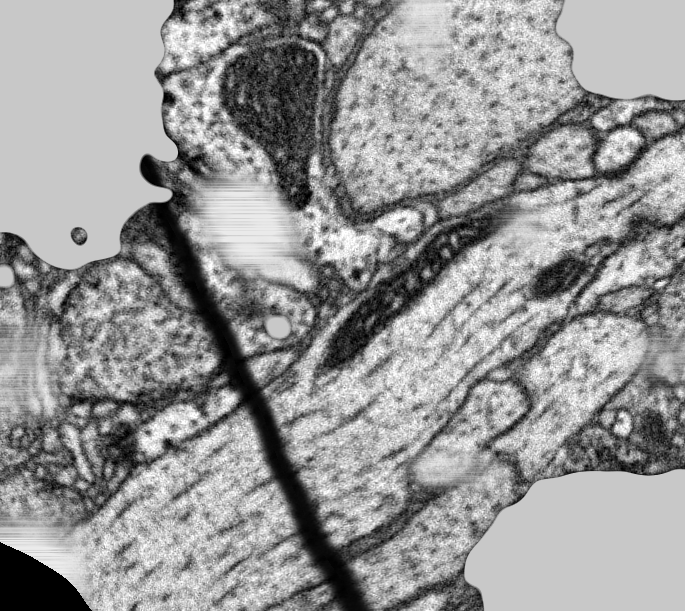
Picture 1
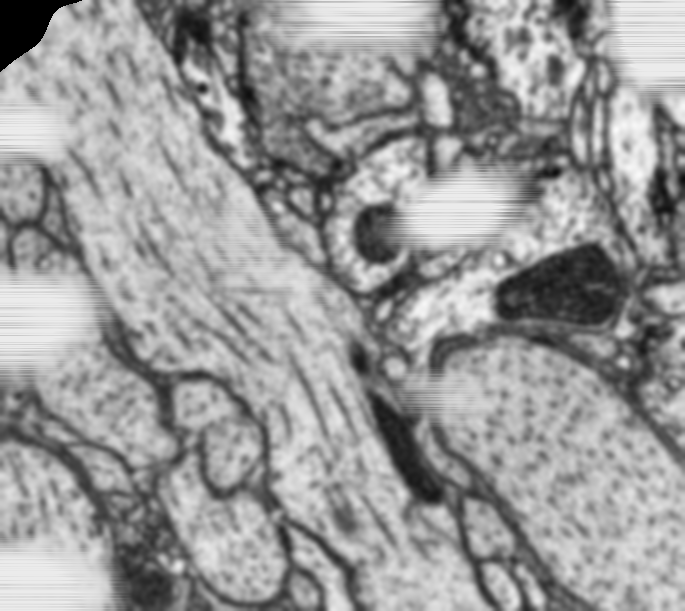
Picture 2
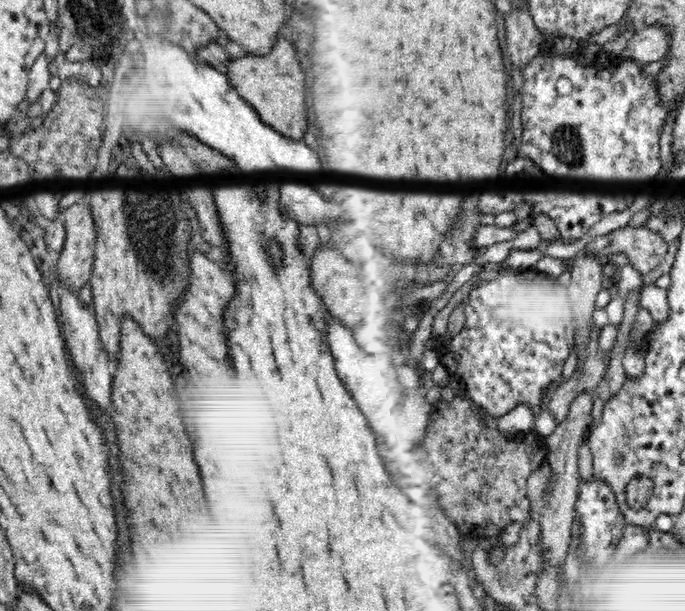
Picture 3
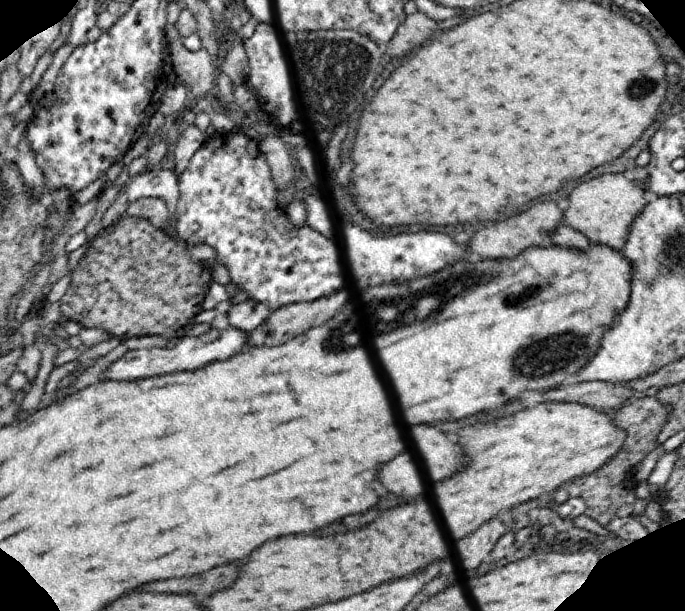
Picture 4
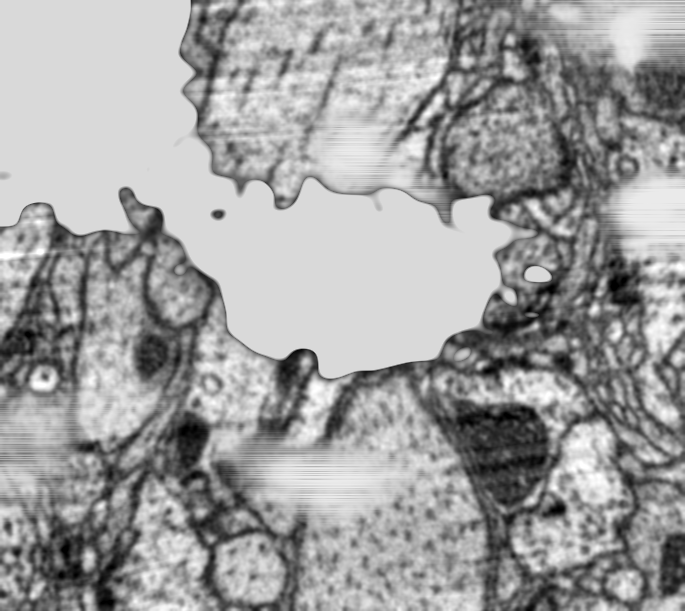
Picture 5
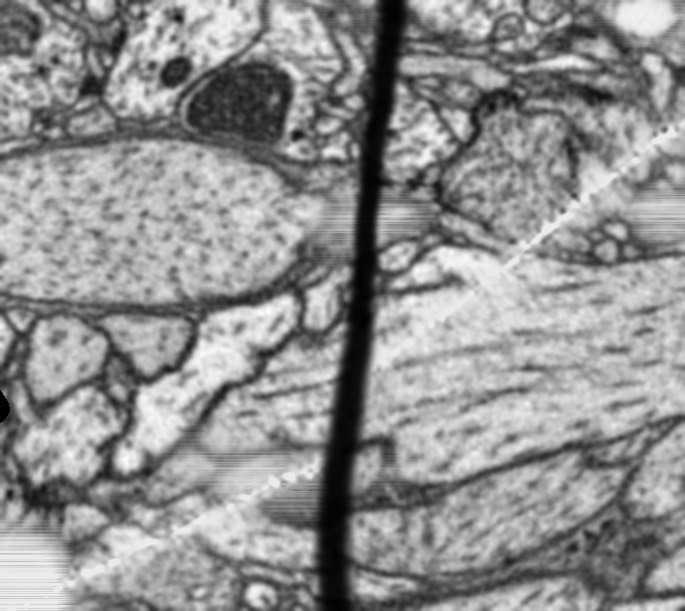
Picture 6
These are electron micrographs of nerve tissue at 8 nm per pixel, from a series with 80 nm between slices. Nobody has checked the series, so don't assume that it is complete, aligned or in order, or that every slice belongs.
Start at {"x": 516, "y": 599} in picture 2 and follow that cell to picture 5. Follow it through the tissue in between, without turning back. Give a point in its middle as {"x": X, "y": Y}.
{"x": 161, "y": 579}

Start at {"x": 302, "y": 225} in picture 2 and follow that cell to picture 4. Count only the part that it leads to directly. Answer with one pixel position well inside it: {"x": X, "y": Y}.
{"x": 284, "y": 322}

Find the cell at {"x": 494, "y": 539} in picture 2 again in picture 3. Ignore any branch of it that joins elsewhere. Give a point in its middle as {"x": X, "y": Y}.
{"x": 246, "y": 2}

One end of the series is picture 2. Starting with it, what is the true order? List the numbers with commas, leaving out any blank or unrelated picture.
2, 1, 4, 5, 6, 3

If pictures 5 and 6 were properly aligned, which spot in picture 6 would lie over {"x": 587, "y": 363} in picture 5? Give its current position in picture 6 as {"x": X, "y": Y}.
{"x": 365, "y": 20}

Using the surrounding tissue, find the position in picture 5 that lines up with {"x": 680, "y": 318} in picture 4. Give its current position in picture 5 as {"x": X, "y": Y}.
{"x": 137, "y": 563}

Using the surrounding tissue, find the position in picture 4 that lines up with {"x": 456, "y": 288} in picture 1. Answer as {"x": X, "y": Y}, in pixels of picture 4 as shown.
{"x": 443, "y": 333}

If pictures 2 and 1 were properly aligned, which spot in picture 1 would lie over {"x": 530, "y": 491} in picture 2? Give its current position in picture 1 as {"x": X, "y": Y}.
{"x": 497, "y": 117}

